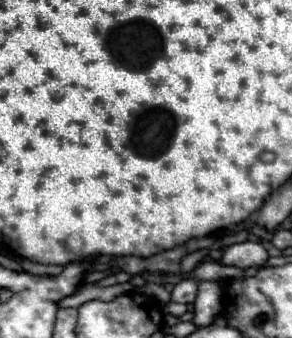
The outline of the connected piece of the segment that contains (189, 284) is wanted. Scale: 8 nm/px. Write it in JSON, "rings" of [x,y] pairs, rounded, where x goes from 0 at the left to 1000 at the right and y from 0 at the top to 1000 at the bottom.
{"rings":[[[623,825],[582,867],[582,885],[596,896],[658,896],[671,885],[671,867],[678,867],[678,837],[664,825]]]}

